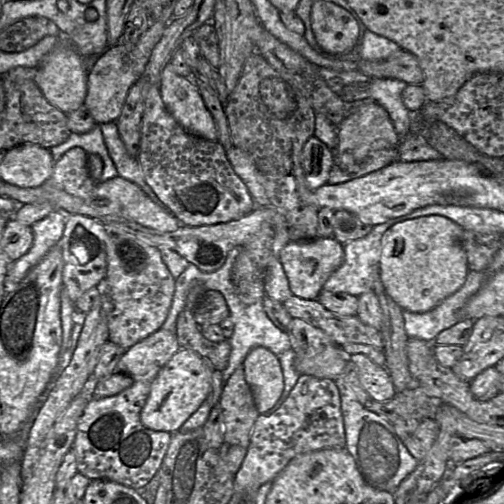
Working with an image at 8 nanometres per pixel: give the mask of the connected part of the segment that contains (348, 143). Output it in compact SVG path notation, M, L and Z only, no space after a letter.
M378 104L362 106L344 119L338 126L338 144L334 151L334 161L328 177L329 185L345 183L378 171L398 157L399 135L388 112Z

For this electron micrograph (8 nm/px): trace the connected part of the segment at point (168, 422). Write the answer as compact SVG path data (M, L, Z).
M181 348L151 382L148 398L140 412L142 425L150 430L174 433L207 399L211 389L209 373L201 358Z

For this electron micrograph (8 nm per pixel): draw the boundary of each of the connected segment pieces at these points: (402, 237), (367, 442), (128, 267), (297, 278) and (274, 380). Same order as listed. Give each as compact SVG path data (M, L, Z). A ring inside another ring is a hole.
M432 215L396 224L384 234L379 276L403 311L427 312L465 283L470 270L460 240L463 230L446 217Z
M343 372L334 381L339 390L341 399L341 411L346 439L345 449L354 458L359 472L370 487L380 491L394 493L401 482L415 470L419 462L410 454L403 441L398 437L392 423L376 413L367 410L361 403L359 403L354 391L349 385L346 385L346 382L343 379Z
M114 233L107 248L107 273L99 284L112 302L108 342L129 349L162 328L175 291L175 278L162 260L160 249L130 233Z
M317 237L298 241L290 241L277 253L286 273L293 296L303 299L316 299L323 285L344 261L343 244L333 237Z
M255 347L250 350L242 366L255 406L262 415L279 401L284 390L279 356L265 347Z

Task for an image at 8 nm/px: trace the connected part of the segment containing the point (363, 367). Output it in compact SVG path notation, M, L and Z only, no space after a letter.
M363 354L350 355L357 367L359 382L369 396L378 402L386 402L396 395L391 378L385 369Z

